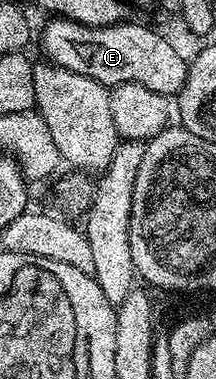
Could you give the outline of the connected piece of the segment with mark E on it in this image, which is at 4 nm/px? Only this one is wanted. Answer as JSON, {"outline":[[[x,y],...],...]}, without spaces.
{"outline":[[[56,17],[44,29],[40,37],[40,45],[49,62],[58,67],[66,67],[66,71],[74,71],[78,75],[86,75],[105,87],[122,83],[142,83],[142,87],[150,87],[150,91],[158,91],[163,97],[171,98],[179,94],[180,88],[188,78],[189,62],[163,37],[144,25],[83,25],[71,21],[68,17]]]}

